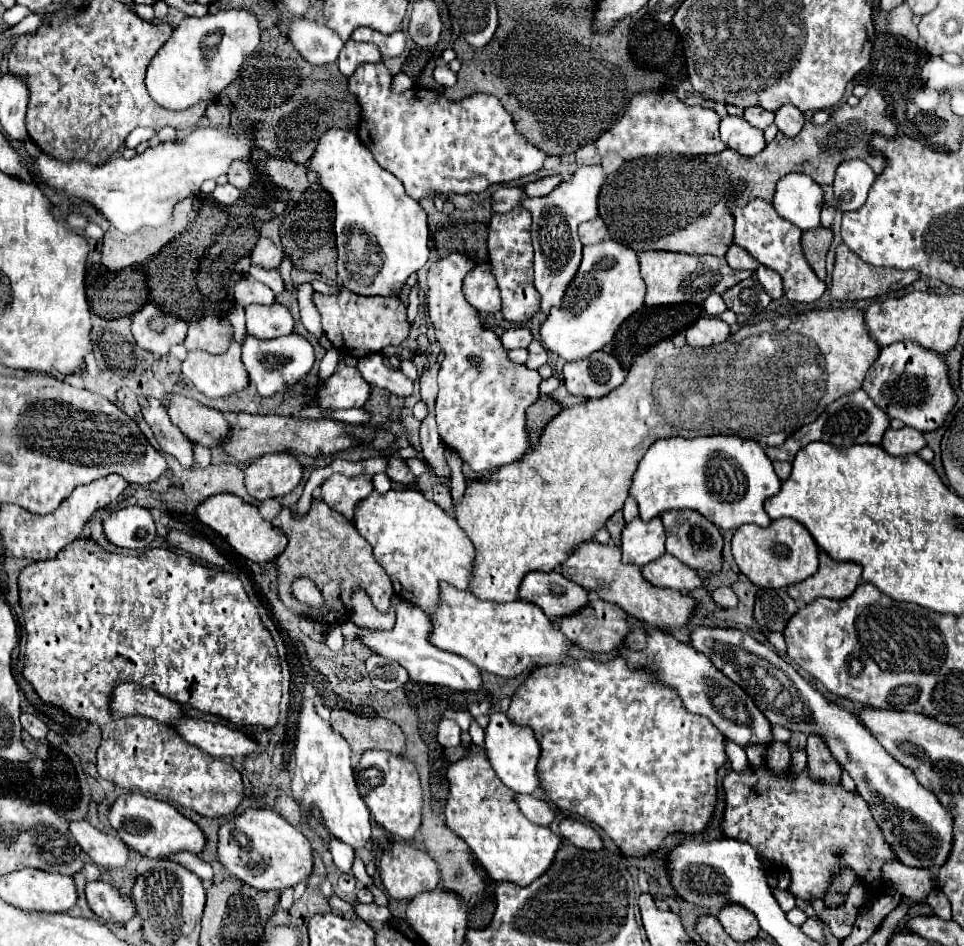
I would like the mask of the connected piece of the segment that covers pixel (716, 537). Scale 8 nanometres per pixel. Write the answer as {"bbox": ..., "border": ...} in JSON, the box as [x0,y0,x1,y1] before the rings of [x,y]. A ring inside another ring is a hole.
{"bbox":[662,509,722,573],"border":[[[672,509],[668,513],[662,513],[662,523],[666,531],[666,551],[670,555],[674,555],[692,569],[704,569],[708,573],[720,571],[722,535],[712,521],[692,509]]]}

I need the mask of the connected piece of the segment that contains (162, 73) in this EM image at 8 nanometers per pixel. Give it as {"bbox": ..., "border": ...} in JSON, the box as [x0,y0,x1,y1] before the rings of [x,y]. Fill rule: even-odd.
{"bbox":[146,9,260,111],"border":[[[246,9],[218,11],[214,15],[204,17],[184,17],[178,27],[174,27],[172,37],[160,47],[156,57],[150,61],[146,69],[146,89],[150,97],[170,111],[184,111],[196,103],[218,103],[222,89],[230,85],[232,79],[238,77],[242,61],[250,57],[260,43],[260,21],[254,13],[246,13]]]}

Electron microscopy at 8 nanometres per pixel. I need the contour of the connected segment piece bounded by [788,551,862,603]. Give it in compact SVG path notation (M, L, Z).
M820 551L820 567L818 571L788 587L788 593L798 603L812 603L818 597L828 599L846 599L854 593L854 589L860 583L862 567L852 561L836 561L828 557L828 553Z

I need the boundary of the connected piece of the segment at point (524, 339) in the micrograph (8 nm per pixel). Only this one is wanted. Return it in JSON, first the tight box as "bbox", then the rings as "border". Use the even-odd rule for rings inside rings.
{"bbox":[500,325,534,349],"border":[[[524,325],[506,329],[506,331],[502,333],[502,337],[500,337],[500,341],[502,341],[502,345],[504,345],[506,349],[528,347],[528,345],[532,343],[532,339],[534,339],[534,337],[532,337],[532,331],[530,331],[528,327],[524,327]]]}

